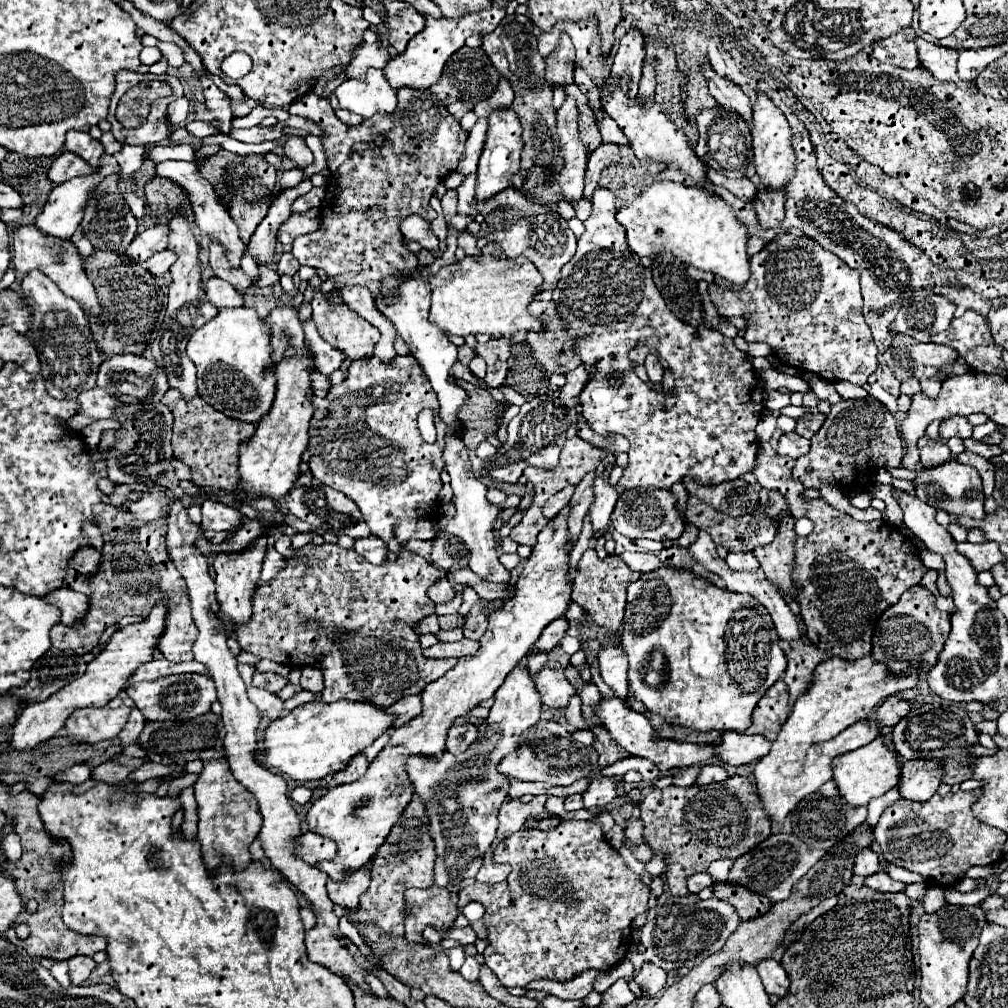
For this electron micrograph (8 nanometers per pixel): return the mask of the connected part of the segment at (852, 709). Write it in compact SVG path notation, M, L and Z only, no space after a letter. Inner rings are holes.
M871 655L861 657L859 661L843 661L841 657L831 657L823 661L815 669L815 681L811 683L809 691L797 699L795 709L781 727L781 733L771 745L771 751L763 759L759 759L753 771L759 797L773 823L783 823L787 813L793 811L793 807L803 797L807 797L807 793L813 793L823 783L833 779L831 765L837 755L859 749L881 735L881 725L875 719L863 721L859 725L853 723L867 719L867 715L887 697L917 687L919 679L919 673L909 677L897 677ZM803 753L807 755L803 757Z

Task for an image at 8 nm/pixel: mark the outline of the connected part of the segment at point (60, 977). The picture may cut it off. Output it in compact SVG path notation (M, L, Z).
M56 960L53 963L53 967L51 967L51 975L59 981L59 985L63 985L63 987L69 987L69 985L71 985L71 983L69 983L67 961Z

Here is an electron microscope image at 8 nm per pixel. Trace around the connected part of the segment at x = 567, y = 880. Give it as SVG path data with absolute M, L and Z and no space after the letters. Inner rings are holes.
M565 821L561 823L557 829L553 831L537 831L537 829L521 829L513 835L509 835L507 839L503 839L497 849L495 849L495 863L507 863L511 865L511 873L507 875L507 879L503 883L497 883L493 887L483 885L483 883L473 883L467 885L463 889L459 889L459 903L457 903L457 911L463 913L463 907L471 901L477 901L485 907L485 915L483 915L483 923L485 929L489 933L487 937L487 949L485 949L485 959L487 959L487 967L497 975L499 983L505 987L525 987L529 981L533 979L555 979L555 981L569 981L575 975L581 975L585 969L597 969L597 971L605 971L609 967L613 967L615 963L619 963L625 953L631 949L631 921L639 915L647 911L647 901L649 901L649 887L641 881L641 875L633 873L623 857L619 855L617 849L613 849L609 845L609 841L603 835L603 827L597 821Z

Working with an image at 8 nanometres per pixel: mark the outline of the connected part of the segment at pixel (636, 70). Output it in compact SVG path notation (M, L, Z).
M631 27L623 39L619 41L619 49L615 55L615 63L611 69L611 77L623 77L629 75L631 77L631 85L629 85L629 95L635 97L637 93L637 83L641 79L641 65L645 59L645 41L643 41L643 33L637 27Z

